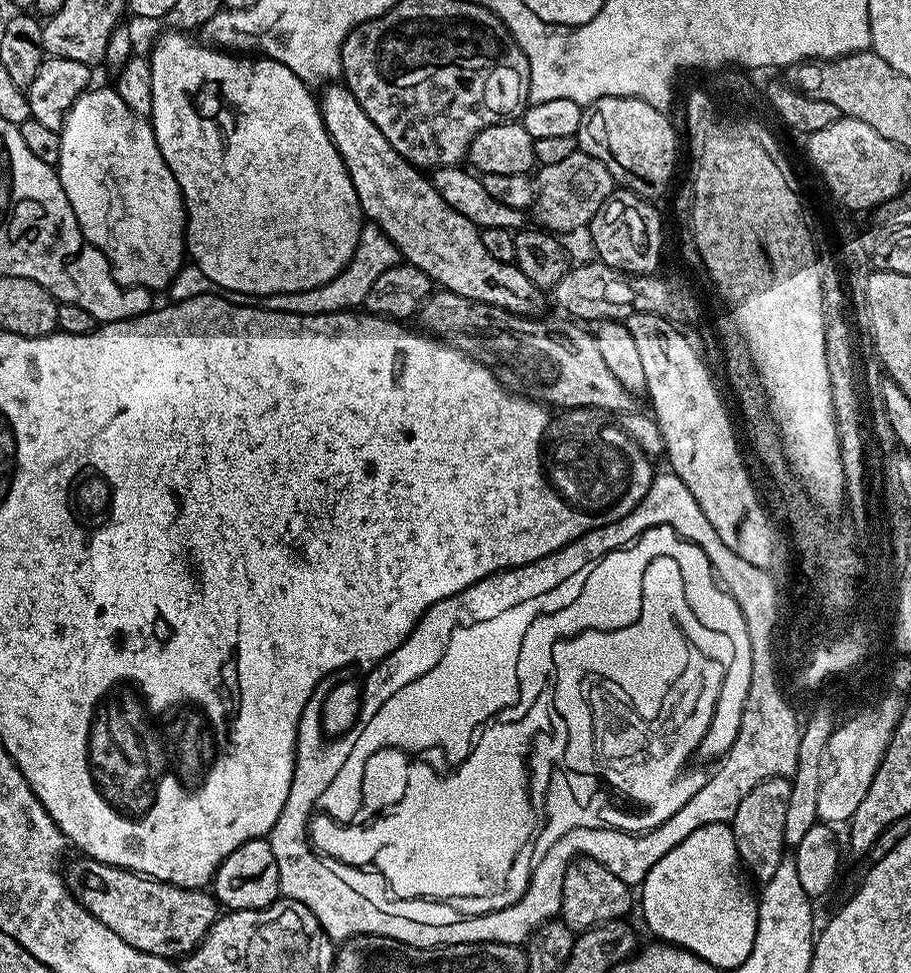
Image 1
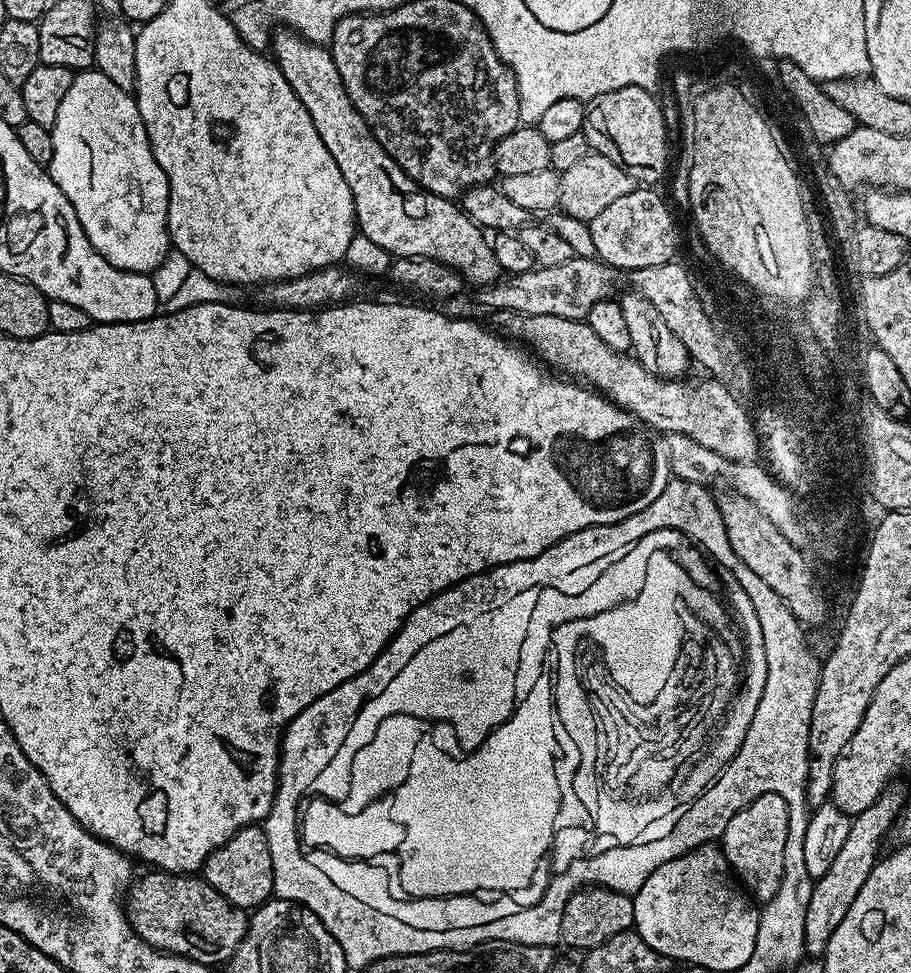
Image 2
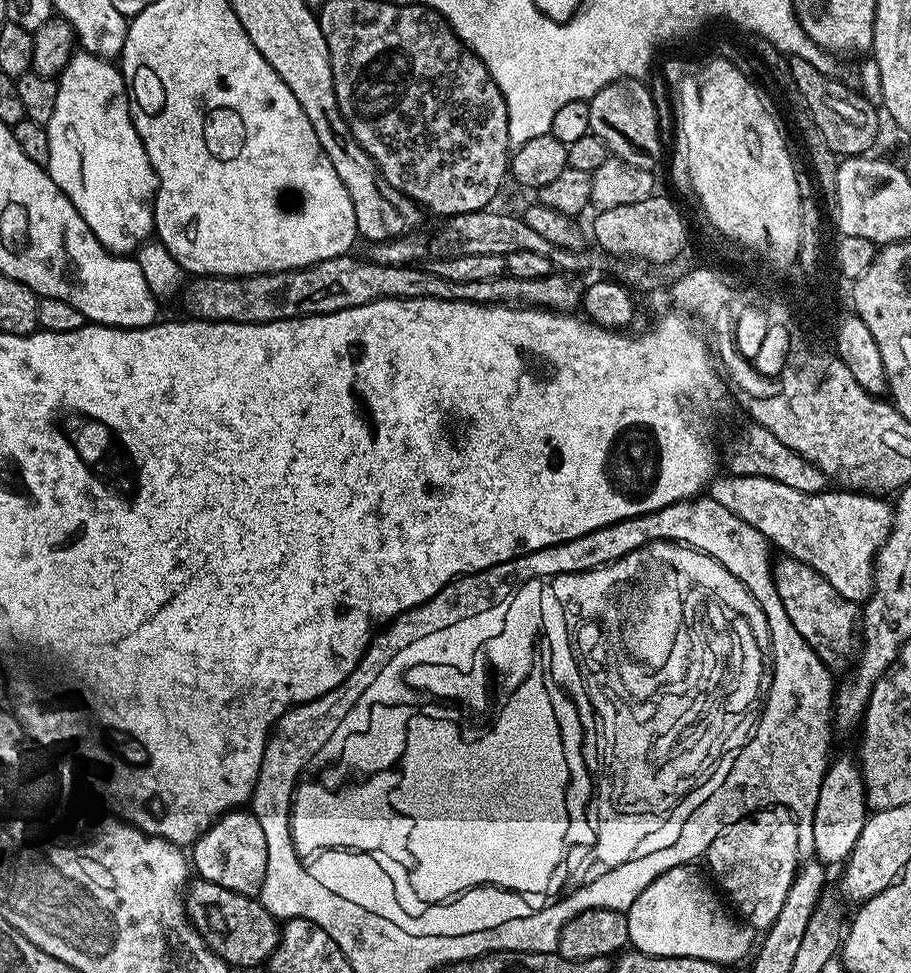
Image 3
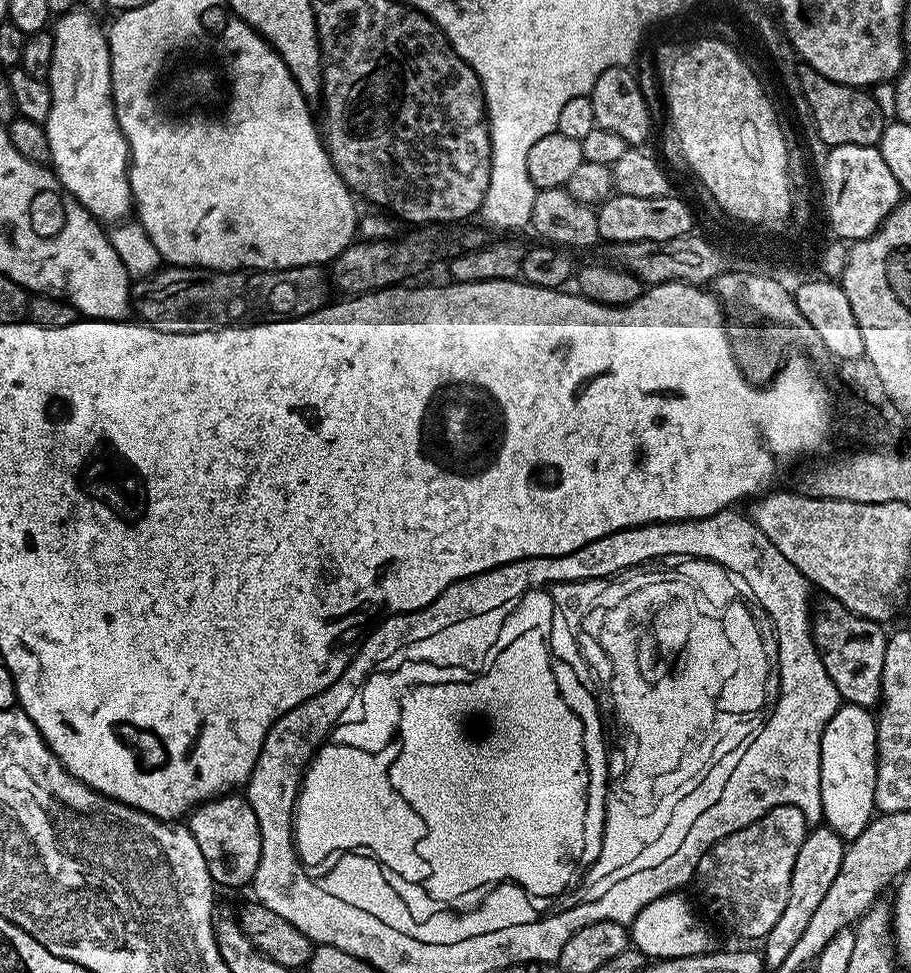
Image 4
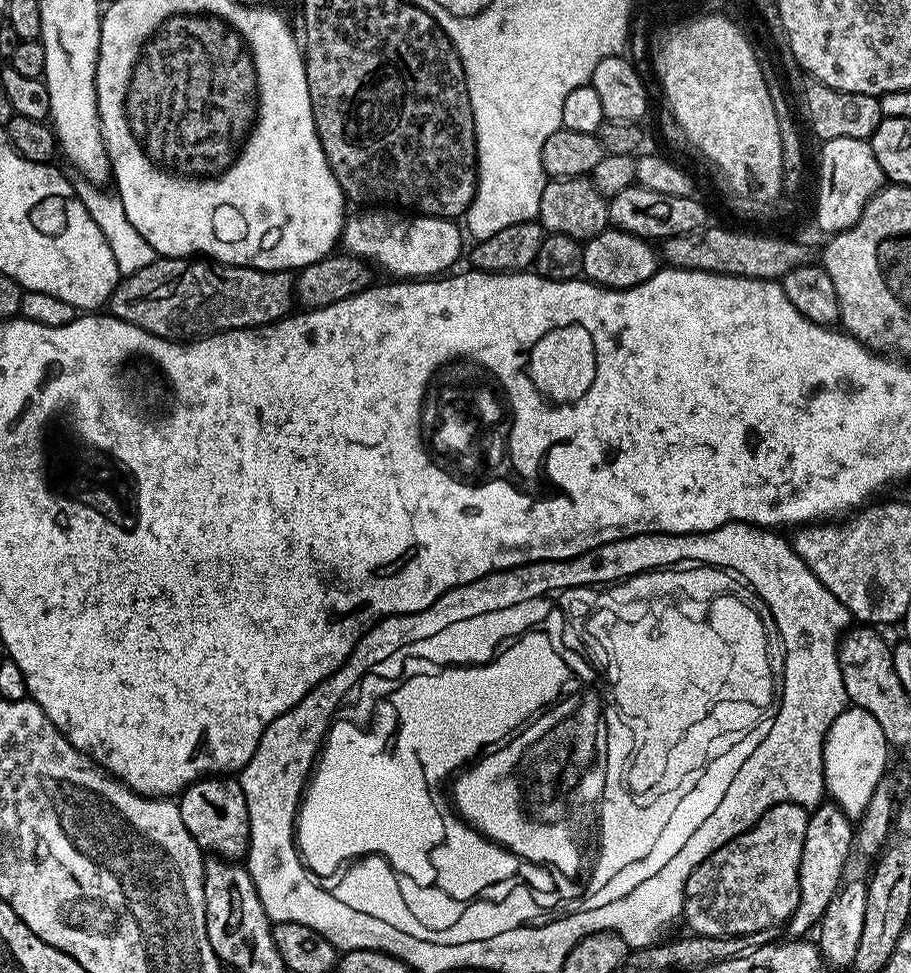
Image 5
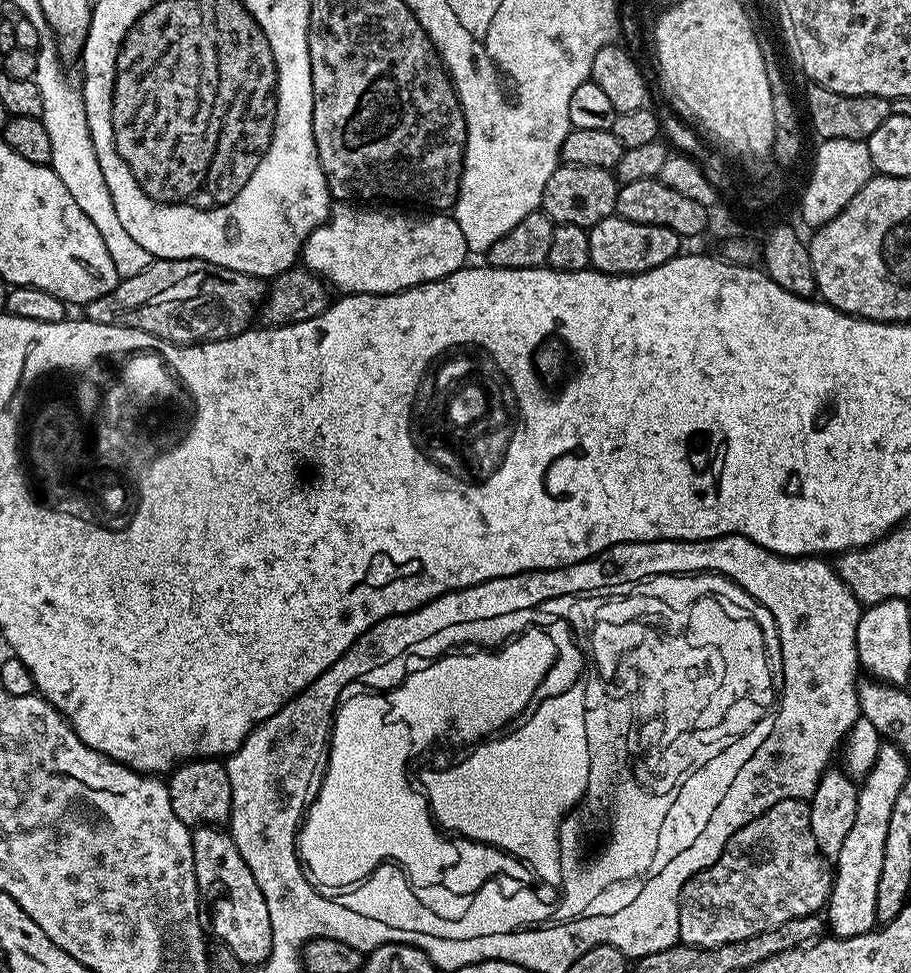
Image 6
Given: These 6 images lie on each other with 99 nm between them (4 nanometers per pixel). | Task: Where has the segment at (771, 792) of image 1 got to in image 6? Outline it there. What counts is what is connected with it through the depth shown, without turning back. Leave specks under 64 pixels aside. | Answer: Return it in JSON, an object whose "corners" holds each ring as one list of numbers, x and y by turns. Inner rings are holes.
{"corners":[[783,800,774,806,770,806,770,810,766,810,758,818,754,818,754,822,742,826,742,830,738,830,733,834,728,840,724,852,718,858,718,862,714,862,706,870,694,874,682,886,682,890,680,891,679,943,689,944,695,948,717,948,723,944,745,940,754,934,762,934,774,926,782,926,782,922,790,922,790,918,817,915,827,905,828,895,832,892,833,873,830,871,829,865,827,868,824,864,827,864,825,857,820,855,818,846,814,842,814,830,810,830,810,810,808,809,808,804,803,800]]}

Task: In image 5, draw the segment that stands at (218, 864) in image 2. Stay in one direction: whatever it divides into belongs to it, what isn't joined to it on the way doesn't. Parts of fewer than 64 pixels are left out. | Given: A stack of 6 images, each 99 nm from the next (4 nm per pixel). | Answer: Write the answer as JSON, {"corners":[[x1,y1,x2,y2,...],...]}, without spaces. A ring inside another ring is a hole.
{"corners":[[228,774,205,776,179,793,178,803,186,830,205,853,216,853,232,862,240,862,247,857,250,826,246,794,242,794,239,779]]}

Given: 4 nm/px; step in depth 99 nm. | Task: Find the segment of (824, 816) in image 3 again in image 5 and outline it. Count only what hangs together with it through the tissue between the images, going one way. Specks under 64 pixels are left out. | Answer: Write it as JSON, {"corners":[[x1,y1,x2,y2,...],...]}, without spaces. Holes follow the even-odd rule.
{"corners":[[849,706,844,713,838,714,830,726,830,730,824,739,824,790,830,797,831,803,839,804,842,811,847,812,849,820,859,821,861,814,870,806,870,798,878,790,882,774,888,768,888,752,890,745,886,734,880,732,878,721,866,714,866,710]]}

